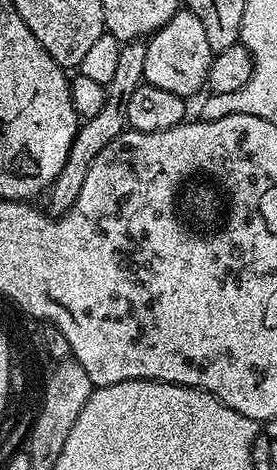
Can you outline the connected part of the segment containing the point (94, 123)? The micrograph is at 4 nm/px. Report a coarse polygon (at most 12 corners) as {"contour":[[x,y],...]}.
{"contour":[[146,41],[123,43],[105,104],[75,133],[38,209],[61,217],[81,196],[97,152],[128,129],[144,85]]}

